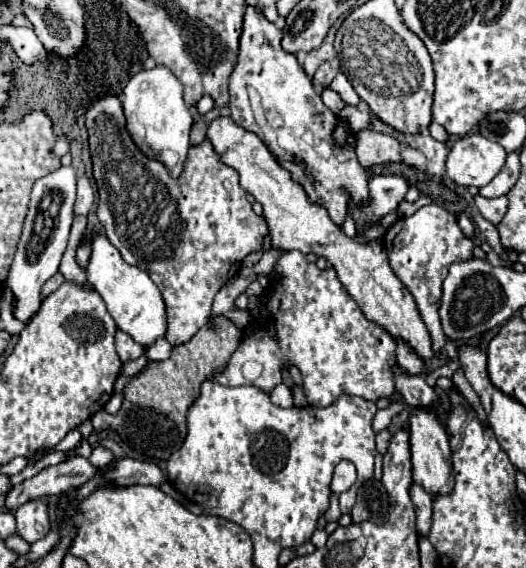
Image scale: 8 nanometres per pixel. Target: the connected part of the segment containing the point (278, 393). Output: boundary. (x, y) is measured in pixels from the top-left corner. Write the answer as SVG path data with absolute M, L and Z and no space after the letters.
M285 383L277 385L277 387L271 391L271 401L273 401L275 405L279 405L279 407L291 407L291 405L293 405L291 389L289 389Z

